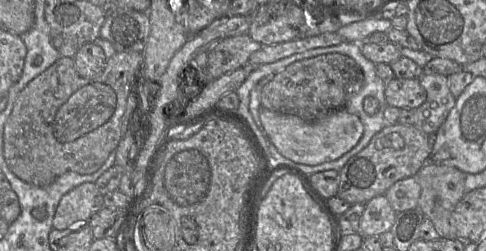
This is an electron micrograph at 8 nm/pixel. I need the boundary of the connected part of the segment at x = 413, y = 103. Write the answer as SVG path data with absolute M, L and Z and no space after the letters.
M394 78L385 85L387 104L398 108L416 109L426 100L426 90L418 78Z

